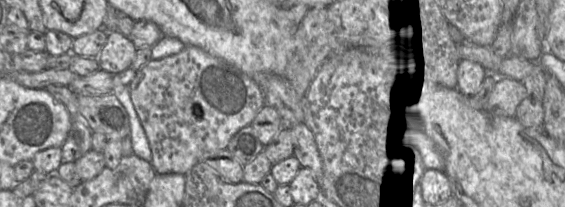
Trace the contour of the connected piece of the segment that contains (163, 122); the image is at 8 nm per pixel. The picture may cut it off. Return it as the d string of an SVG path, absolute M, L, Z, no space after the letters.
M187 45L185 48L174 55L167 56L158 60L150 60L147 64L141 67L134 79L129 85L130 97L136 113L140 119L141 125L147 136L150 149L152 152L152 161L151 164L156 174L171 174L178 173L185 175L190 171L197 163L203 160L203 155L207 153L214 153L216 151L227 149L230 139L243 127L251 125L253 119L257 113L266 105L264 94L255 82L255 80L233 66L228 62L214 57L199 47Z

